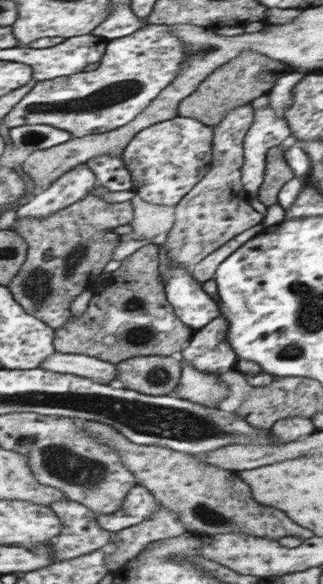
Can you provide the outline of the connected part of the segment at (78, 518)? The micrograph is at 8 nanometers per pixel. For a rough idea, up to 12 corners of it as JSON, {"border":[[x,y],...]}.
{"border":[[70,498],[51,503],[62,521],[49,542],[56,563],[105,549],[113,533]]}

